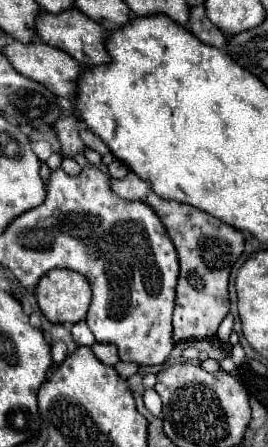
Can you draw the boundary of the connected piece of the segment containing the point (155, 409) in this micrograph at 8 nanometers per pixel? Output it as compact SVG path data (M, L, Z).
M147 389L143 401L145 401L145 407L147 407L153 415L157 415L157 417L161 415L161 397L157 395L155 389Z

